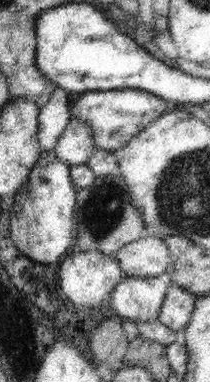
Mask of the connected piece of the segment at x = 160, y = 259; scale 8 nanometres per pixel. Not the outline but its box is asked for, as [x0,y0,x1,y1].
[116,234,171,278]

